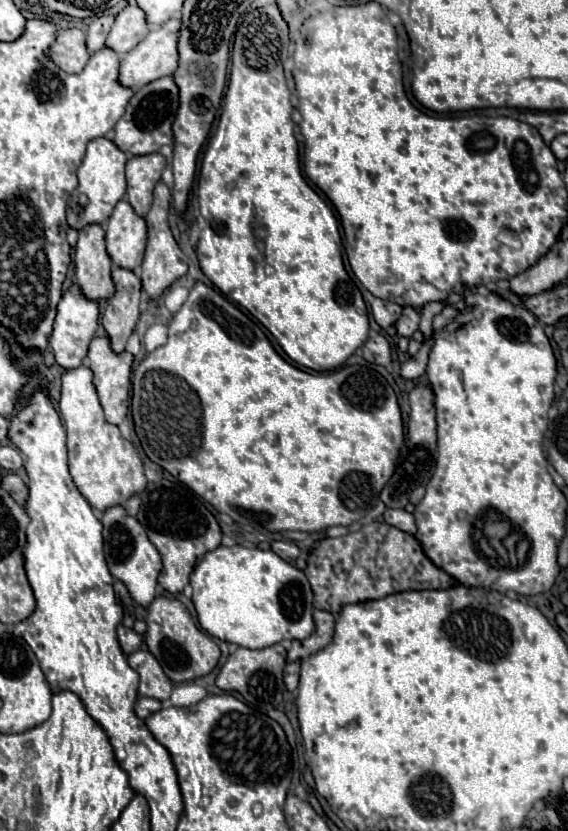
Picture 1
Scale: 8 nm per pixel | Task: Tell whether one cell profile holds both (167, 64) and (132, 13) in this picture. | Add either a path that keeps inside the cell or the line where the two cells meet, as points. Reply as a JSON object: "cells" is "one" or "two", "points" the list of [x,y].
{"cells":"two","points":[[121,56],[133,50],[147,36],[151,26]]}

